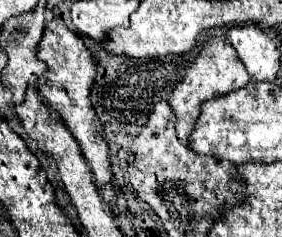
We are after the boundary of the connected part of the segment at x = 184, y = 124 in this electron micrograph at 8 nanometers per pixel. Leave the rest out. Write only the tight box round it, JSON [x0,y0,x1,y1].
[169,38,251,146]

